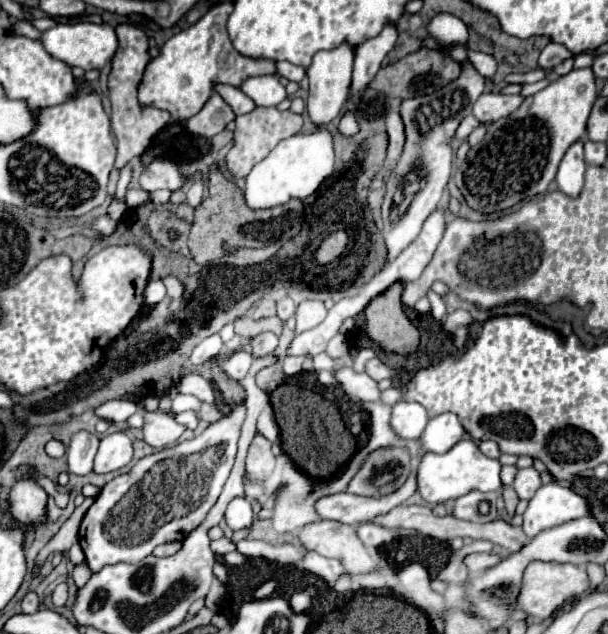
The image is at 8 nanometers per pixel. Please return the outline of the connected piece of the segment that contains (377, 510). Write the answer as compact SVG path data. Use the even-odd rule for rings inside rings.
M413 472L405 482L405 486L389 496L365 498L365 496L355 496L347 492L329 494L315 502L315 512L319 514L319 518L337 520L345 524L361 524L361 522L369 522L377 514L389 512L397 504L403 504L415 490L417 490L417 482Z

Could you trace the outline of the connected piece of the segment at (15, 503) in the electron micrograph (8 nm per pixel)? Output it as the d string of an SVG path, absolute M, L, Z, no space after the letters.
M21 480L11 488L9 502L11 514L19 524L39 524L45 514L47 492L31 480Z

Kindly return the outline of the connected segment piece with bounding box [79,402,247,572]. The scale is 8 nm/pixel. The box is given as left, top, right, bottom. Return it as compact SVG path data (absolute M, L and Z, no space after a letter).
M241 402L193 440L141 458L131 472L113 478L101 488L79 528L79 544L91 572L107 564L139 562L155 546L183 540L207 518L235 462L245 416L247 406Z

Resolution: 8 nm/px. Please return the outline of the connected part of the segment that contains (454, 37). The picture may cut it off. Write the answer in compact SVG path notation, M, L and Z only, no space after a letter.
M439 14L429 22L429 32L441 44L461 44L468 48L469 32L466 24L451 14Z

